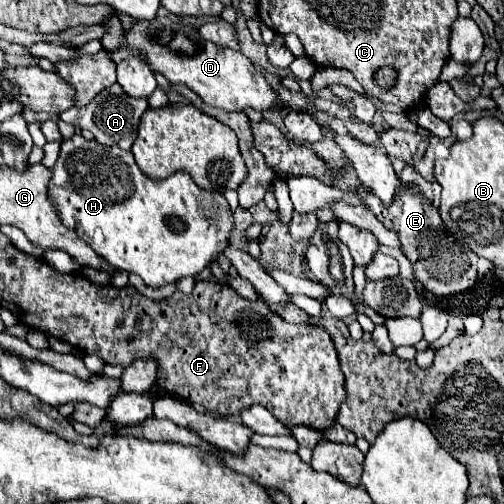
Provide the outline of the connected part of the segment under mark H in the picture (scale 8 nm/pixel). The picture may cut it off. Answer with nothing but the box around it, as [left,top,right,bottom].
[48,135,232,287]

